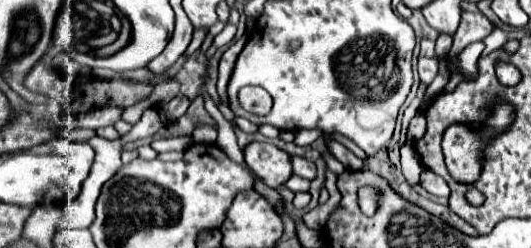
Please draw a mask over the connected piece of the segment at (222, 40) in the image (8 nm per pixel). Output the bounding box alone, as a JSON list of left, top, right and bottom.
[212,24,237,48]

